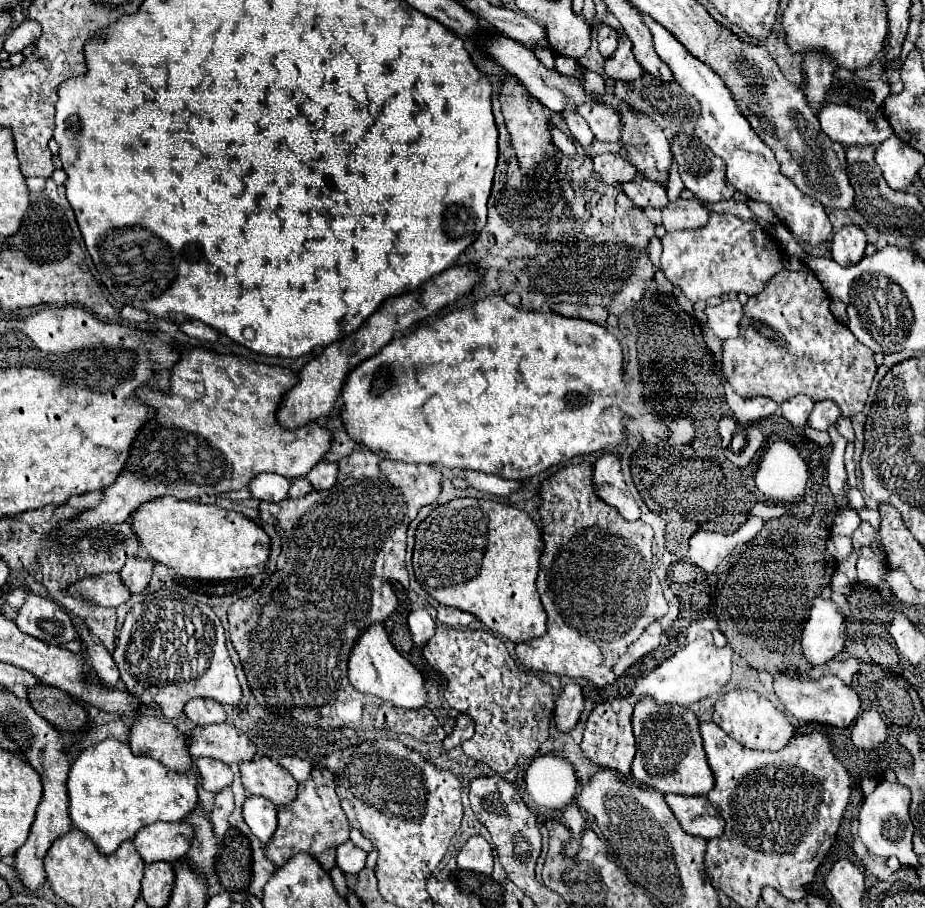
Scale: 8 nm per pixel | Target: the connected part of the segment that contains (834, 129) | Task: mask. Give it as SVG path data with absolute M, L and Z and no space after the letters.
M823 103L819 107L819 123L823 133L843 147L851 145L879 145L893 135L891 125L879 113L865 113L847 105Z

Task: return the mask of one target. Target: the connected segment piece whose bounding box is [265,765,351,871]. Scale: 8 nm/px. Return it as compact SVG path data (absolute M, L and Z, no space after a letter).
M313 765L311 777L299 783L297 799L289 805L279 807L277 819L279 827L275 831L275 837L269 841L271 845L265 847L267 859L277 867L285 865L295 853L309 851L321 863L321 867L329 871L335 865L335 849L341 843L349 841L351 827L335 793L335 775L329 769L319 769L319 765Z

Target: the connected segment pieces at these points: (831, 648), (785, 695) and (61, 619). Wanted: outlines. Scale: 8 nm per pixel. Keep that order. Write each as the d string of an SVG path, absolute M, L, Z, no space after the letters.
M815 599L803 629L803 655L811 667L823 667L843 649L843 621L845 617L833 601Z
M781 675L773 681L773 689L779 701L785 705L785 711L801 721L817 721L835 727L849 727L861 711L861 701L857 693L835 675L825 675L821 679L809 679L809 681L799 681Z
M29 593L25 605L17 613L15 623L23 633L53 645L67 645L69 641L77 639L71 617L63 613L51 599L35 593Z

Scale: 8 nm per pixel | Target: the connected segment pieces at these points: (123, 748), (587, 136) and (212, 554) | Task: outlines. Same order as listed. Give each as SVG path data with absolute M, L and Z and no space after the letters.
M105 739L81 751L69 769L69 817L73 827L85 833L101 855L111 855L123 841L131 841L137 831L155 821L183 821L197 805L197 777L187 773L177 773L159 765L151 757L133 755L127 743L117 739Z
M565 107L563 109L563 117L565 117L565 123L569 127L569 131L573 133L573 137L579 141L581 147L591 147L593 141L595 141L595 135L591 133L589 125L583 121L581 115L575 113L575 107Z
M161 497L131 513L131 527L149 559L189 579L251 577L261 573L269 559L267 533L241 513L219 509L217 505Z

